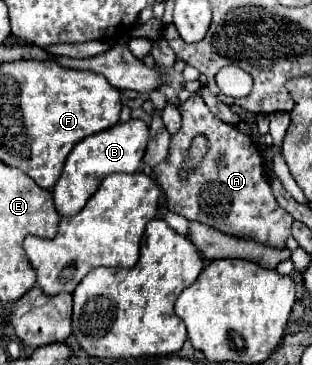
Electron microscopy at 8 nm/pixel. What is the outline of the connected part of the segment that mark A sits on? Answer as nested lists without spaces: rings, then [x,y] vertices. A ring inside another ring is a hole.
[[[192,95],[188,101],[180,103],[178,109],[182,115],[182,127],[176,135],[172,135],[168,159],[154,167],[154,177],[168,199],[168,209],[190,221],[194,219],[206,223],[226,235],[246,241],[260,241],[262,245],[276,245],[276,249],[282,249],[290,237],[294,217],[276,205],[272,187],[268,185],[264,159],[252,139],[240,133],[238,127],[222,123],[214,113],[210,113],[198,95]],[[196,135],[208,137],[210,151],[196,173],[192,173],[186,181],[176,183],[176,171],[180,169],[184,153]]]

